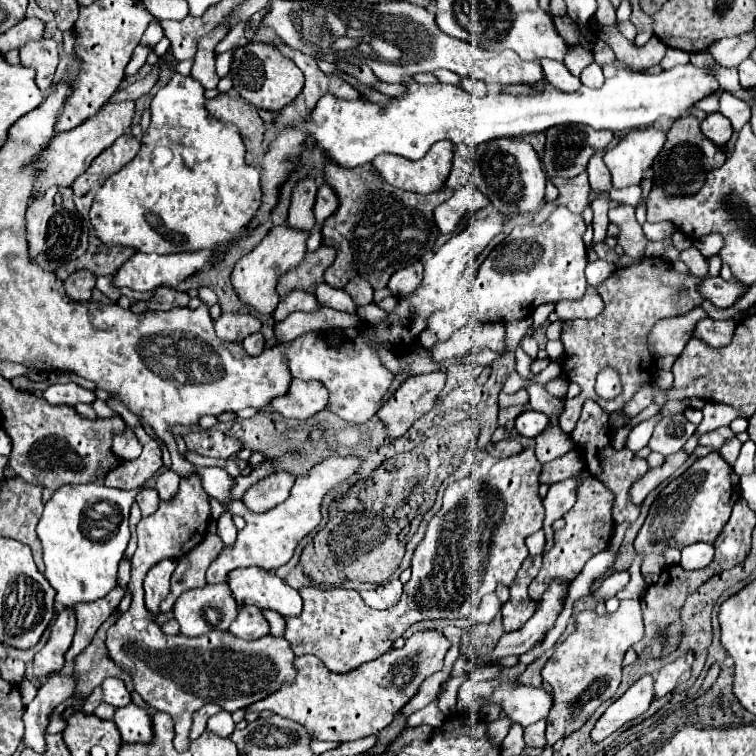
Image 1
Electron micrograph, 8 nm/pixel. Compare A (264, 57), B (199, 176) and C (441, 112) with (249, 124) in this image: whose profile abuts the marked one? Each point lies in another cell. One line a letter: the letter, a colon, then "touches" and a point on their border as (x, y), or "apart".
A: touches (248, 102)
B: touches (235, 126)
C: touches (258, 156)

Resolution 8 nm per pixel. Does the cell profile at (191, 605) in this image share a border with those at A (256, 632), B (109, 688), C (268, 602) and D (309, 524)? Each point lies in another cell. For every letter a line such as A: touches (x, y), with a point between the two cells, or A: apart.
A: touches (234, 618)
B: apart
C: touches (232, 594)
D: touches (215, 583)

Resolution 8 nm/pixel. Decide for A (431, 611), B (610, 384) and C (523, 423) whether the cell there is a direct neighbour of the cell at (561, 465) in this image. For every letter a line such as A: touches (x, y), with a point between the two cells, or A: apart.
A: touches (540, 474)
B: apart
C: apart

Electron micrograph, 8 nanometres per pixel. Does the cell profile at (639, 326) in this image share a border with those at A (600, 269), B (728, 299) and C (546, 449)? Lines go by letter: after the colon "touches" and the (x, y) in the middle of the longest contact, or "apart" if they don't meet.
A: touches (606, 278)
B: touches (699, 292)
C: touches (563, 431)

